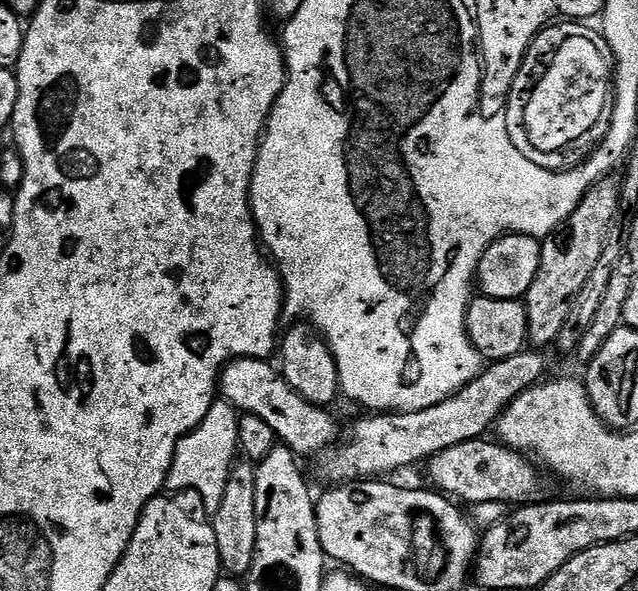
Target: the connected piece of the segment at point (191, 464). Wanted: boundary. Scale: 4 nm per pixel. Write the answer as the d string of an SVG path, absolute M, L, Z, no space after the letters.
M216 401L212 409L208 409L208 417L204 417L204 421L200 421L200 425L184 435L176 445L166 487L174 491L195 491L202 498L207 512L212 513L220 509L220 501L224 501L224 485L228 485L230 470L234 468L238 454L238 424L234 406Z

